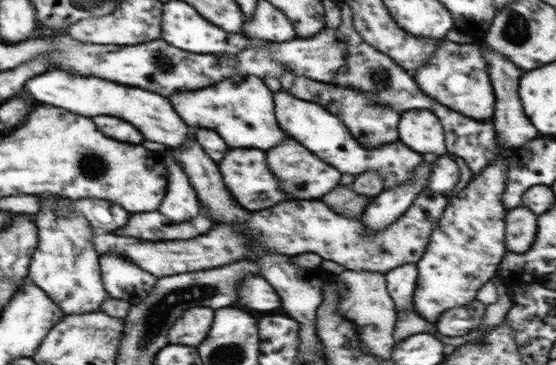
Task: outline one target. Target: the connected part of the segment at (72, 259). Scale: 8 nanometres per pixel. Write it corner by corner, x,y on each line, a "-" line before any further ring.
53,194
38,197
41,199
37,213
37,223
41,223
41,251
37,251
37,259
32,259
27,279
47,294
65,315
101,311
107,293
101,283
100,255
89,221
79,211
73,211
69,198

